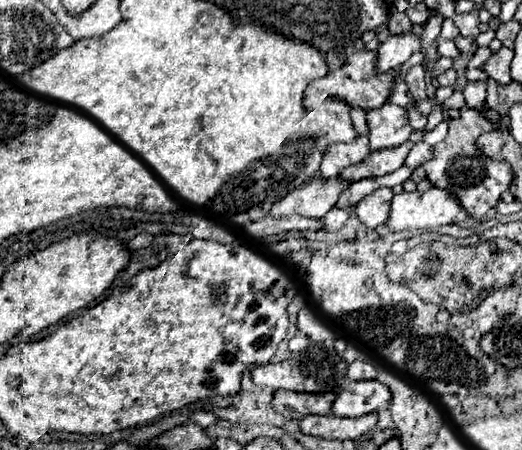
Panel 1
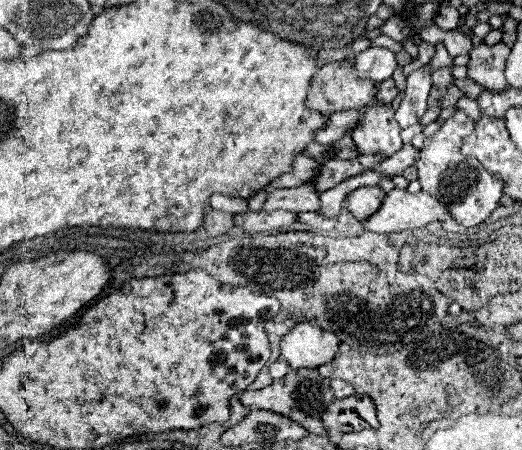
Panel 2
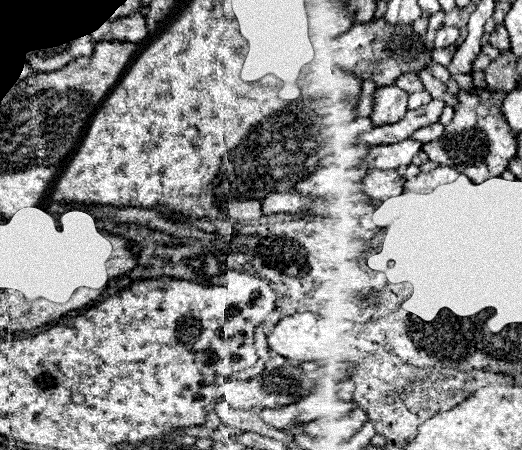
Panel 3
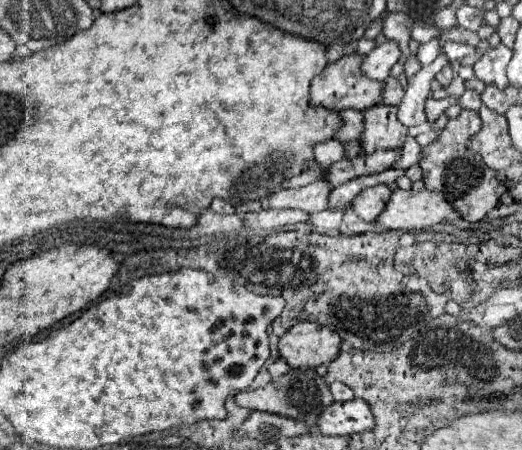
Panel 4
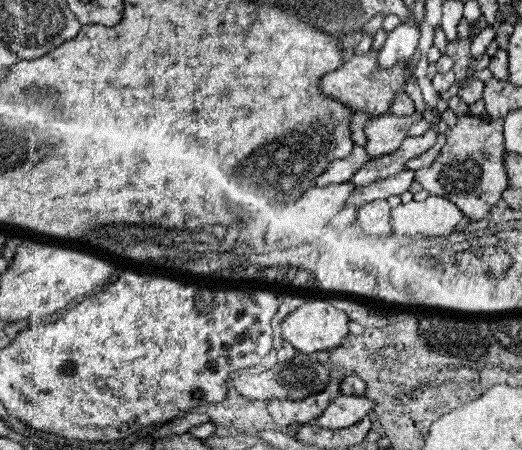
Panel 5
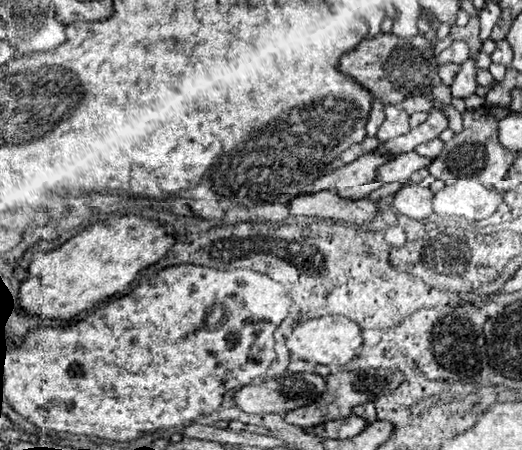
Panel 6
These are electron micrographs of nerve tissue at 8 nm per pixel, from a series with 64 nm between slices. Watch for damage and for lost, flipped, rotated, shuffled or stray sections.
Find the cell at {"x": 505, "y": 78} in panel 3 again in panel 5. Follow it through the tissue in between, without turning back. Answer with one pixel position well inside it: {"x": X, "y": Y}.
{"x": 500, "y": 97}

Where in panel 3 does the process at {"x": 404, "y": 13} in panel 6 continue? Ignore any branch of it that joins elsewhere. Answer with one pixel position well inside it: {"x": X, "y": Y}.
{"x": 403, "y": 9}

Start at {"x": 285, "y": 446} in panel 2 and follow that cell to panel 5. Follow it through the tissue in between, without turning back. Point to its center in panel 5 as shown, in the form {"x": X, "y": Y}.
{"x": 323, "y": 439}

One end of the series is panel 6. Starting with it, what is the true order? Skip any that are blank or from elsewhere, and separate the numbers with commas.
6, 3, 5, 1, 4, 2

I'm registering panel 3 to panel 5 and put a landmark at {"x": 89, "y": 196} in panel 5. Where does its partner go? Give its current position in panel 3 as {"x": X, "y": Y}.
{"x": 69, "y": 180}

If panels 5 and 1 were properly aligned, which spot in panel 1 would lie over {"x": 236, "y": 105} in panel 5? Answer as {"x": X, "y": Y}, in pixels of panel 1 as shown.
{"x": 230, "y": 113}

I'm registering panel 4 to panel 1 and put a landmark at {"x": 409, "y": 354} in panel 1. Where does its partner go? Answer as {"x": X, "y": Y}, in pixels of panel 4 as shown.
{"x": 416, "y": 344}

